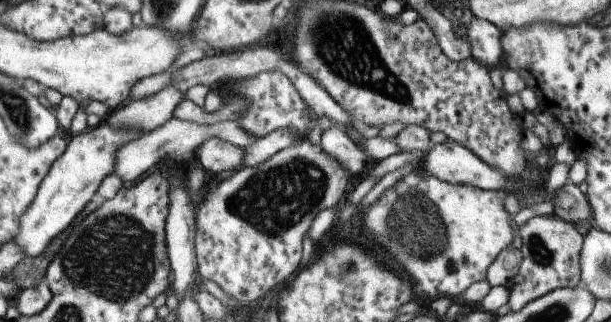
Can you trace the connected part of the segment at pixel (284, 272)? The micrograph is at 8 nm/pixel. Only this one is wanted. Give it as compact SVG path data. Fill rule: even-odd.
M300 141L284 147L259 165L237 170L207 192L194 211L196 273L213 281L229 298L257 306L261 297L285 283L299 269L301 243L311 221L319 211L339 206L351 180L337 161L331 161L325 153L305 153L305 143Z

